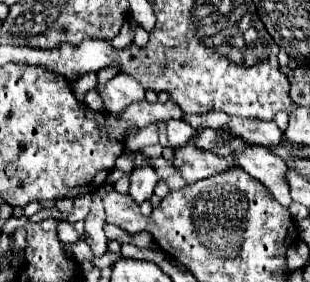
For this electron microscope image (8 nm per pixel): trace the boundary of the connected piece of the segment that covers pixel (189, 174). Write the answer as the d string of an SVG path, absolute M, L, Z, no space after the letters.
M183 145L183 147L175 149L175 153L173 153L173 167L181 173L181 177L187 183L195 183L199 179L217 175L217 173L221 173L233 165L219 159L211 151L201 151L197 147Z

